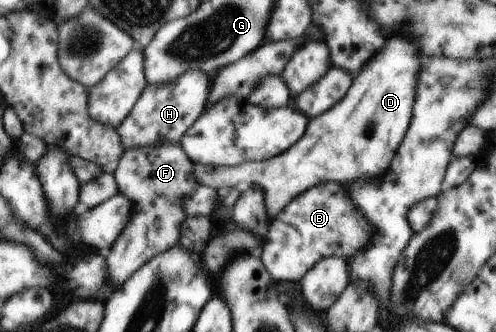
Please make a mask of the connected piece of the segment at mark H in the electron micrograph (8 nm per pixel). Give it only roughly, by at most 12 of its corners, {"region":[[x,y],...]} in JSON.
{"region":[[212,79],[147,85],[117,131],[124,149],[179,142]]}

